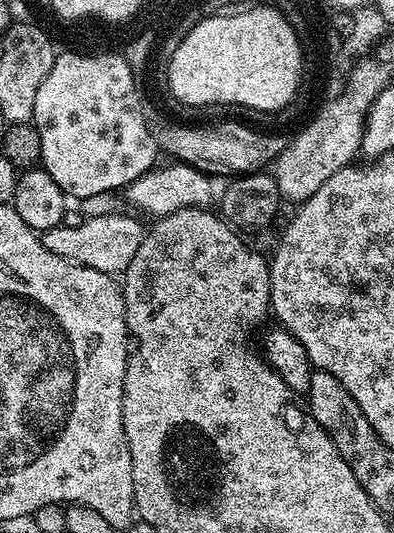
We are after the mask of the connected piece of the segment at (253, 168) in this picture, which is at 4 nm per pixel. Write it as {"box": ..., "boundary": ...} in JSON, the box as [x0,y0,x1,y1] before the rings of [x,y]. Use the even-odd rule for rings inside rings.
{"box":[150,120,288,177],"boundary":[[[150,120],[151,135],[164,156],[172,155],[172,160],[196,167],[208,176],[227,175],[238,177],[262,172],[274,164],[275,158],[288,145],[286,138],[270,135],[267,131],[254,131],[243,123],[207,123],[204,127],[190,127],[176,121]],[[230,171],[232,171],[230,173]]]}

